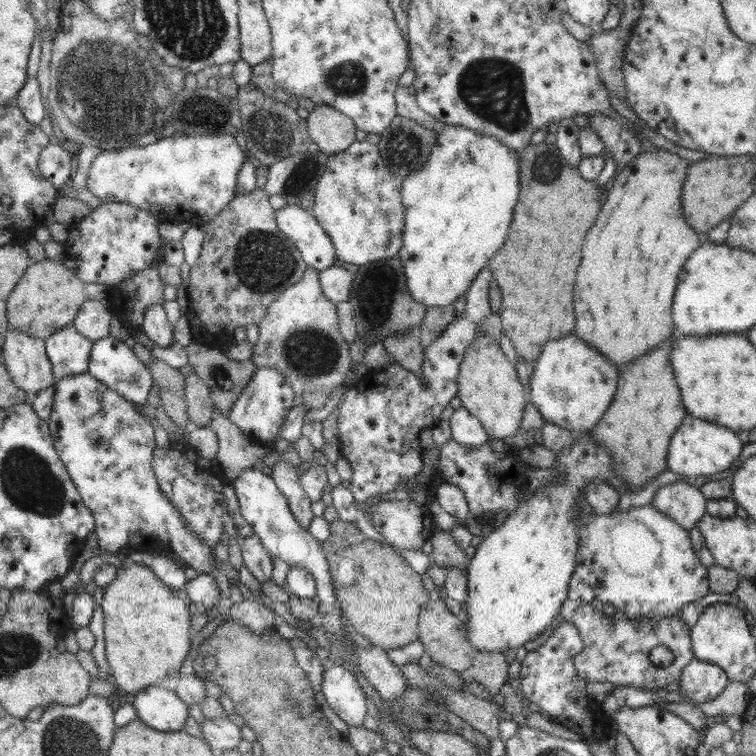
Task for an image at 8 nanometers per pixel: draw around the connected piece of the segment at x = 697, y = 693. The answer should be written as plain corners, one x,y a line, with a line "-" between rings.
694,657
681,672
682,694
684,702
692,702
694,705
700,702
708,702
716,698
729,683
725,670
716,664
702,662

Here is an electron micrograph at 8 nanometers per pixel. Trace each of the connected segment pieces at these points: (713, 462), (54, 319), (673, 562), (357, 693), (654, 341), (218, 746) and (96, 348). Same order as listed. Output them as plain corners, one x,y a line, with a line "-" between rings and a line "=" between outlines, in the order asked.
687,414
682,424
670,439
667,454
667,469
674,474
698,478
722,472
726,468
738,464
738,457
747,439
716,422
708,422
703,418
694,418
=
46,257
42,261
32,261
7,298
8,302
5,302
9,330
19,330
36,338
47,339
58,329
73,322
74,317
78,314
78,310
80,310
80,306
84,304
87,298
84,283
78,278
74,270
70,270
62,265
61,259
48,259
=
651,505
604,515
595,513
590,516
580,513
578,529
580,550
577,551
576,568
568,587
568,596
573,601
598,605
610,602
616,608
618,616
637,620
674,616
679,614
685,605
709,593
707,568
696,557
689,532
=
341,665
324,671
322,696
348,726
362,726
366,716
366,695
352,671
=
658,148
636,156
621,169
614,182
604,189
601,211
596,224
586,236
588,244
582,250
584,256
574,286
574,334
584,342
590,342
620,371
625,364
634,362
649,350
660,346
675,331
671,306
679,274
690,254
704,240
686,222
681,205
683,182
690,164
680,156
=
226,716
206,718
199,725
202,728
203,739
216,752
236,749
243,738
240,727
=
108,335
93,341
87,373
115,390
120,396
132,403
144,406
148,398
153,378
149,368
134,355
132,349
119,339

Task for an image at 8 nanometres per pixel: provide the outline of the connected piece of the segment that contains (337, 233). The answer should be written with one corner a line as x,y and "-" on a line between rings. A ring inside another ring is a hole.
355,140
346,150
332,154
326,172
320,176
314,190
313,217
331,238
338,264
368,264
375,260
391,259
402,248
404,207
401,201
403,178
394,175
384,164
377,145

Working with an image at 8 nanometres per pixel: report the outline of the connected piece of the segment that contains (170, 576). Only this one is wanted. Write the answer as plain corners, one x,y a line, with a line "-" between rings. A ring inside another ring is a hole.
134,552
130,556
130,561
138,565
144,564
165,586
175,591
186,587
185,570
168,558
160,558
160,555
148,556
146,552

